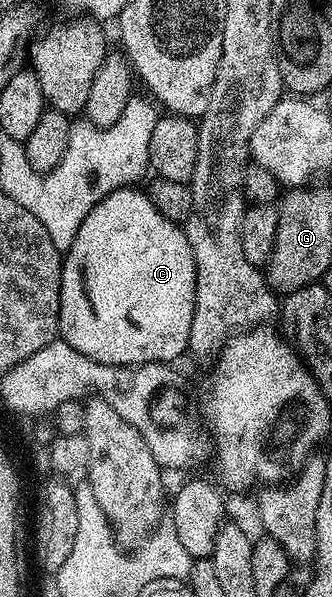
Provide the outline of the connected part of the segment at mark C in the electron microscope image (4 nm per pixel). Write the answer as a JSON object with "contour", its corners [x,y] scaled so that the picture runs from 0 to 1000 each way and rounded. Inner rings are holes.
{"contour":[[[392,312],[361,315],[250,365],[250,379],[238,379],[238,392],[226,392],[226,405],[214,405],[214,419],[193,424],[184,446],[184,511],[178,513],[178,551],[181,568],[196,570],[226,586],[247,593],[262,593],[301,610],[373,610],[398,613],[404,610],[506,610],[533,606],[545,595],[560,595],[569,580],[569,561],[575,559],[575,533],[587,526],[587,479],[593,477],[593,454],[587,452],[587,432],[569,410],[569,399],[557,392],[554,380],[530,375],[524,369],[509,369],[455,338],[446,320],[422,313]]]}

